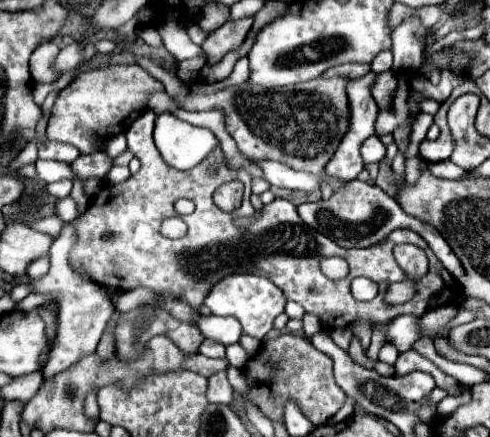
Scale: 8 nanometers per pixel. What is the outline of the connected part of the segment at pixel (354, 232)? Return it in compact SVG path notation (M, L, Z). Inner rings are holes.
M361 180L345 182L339 190L333 192L333 196L329 200L305 202L305 204L297 206L297 212L299 212L301 220L305 224L313 226L317 232L335 232L335 242L343 248L369 248L369 246L385 240L393 230L409 228L409 230L417 232L419 236L423 236L427 240L429 248L435 252L435 256L439 258L439 262L443 264L443 268L447 272L451 272L457 280L461 276L465 276L463 266L459 266L459 258L449 248L445 238L433 226L405 214L401 210L401 206L397 204L397 200L391 198L387 192L383 192L375 184L367 184L367 182L361 182Z

